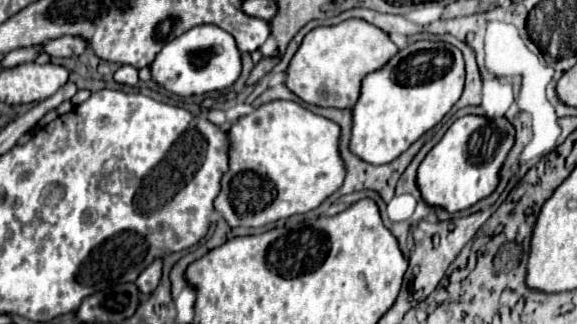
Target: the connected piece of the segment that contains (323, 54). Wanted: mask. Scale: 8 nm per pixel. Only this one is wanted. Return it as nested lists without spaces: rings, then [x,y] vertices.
[[[347,19],[333,27],[317,27],[305,35],[299,51],[287,69],[287,87],[307,103],[321,107],[351,109],[361,95],[365,75],[379,71],[397,55],[399,47],[391,41],[389,33],[365,23],[363,19]]]

